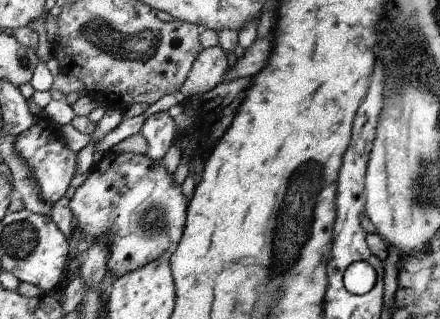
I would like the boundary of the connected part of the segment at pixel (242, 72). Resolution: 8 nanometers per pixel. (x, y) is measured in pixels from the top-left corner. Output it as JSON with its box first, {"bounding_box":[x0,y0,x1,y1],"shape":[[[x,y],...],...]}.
{"bounding_box":[224,38,272,82],"shape":[[[256,38],[254,43],[244,50],[242,57],[236,59],[235,65],[227,69],[224,81],[229,82],[233,79],[240,79],[240,77],[256,75],[264,67],[270,55],[270,49],[272,49],[272,43],[268,39],[264,41],[264,38]]]}

